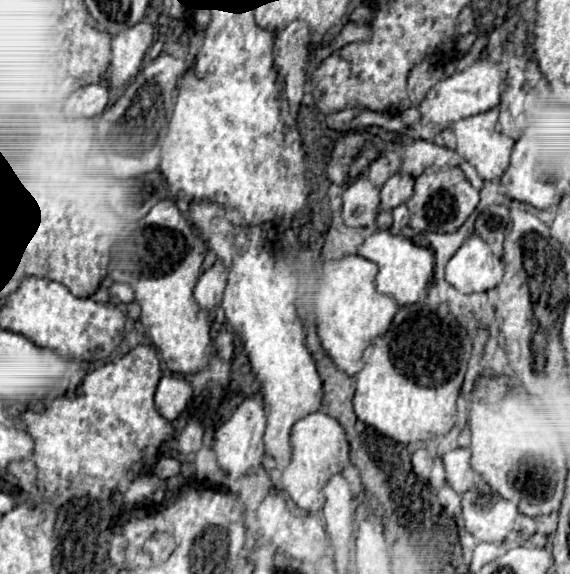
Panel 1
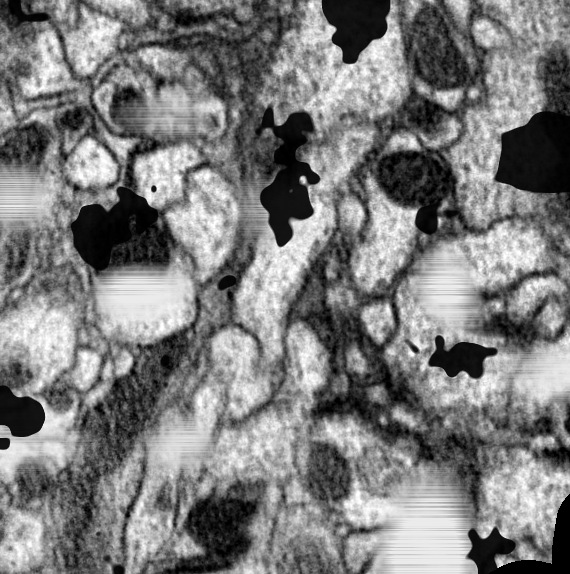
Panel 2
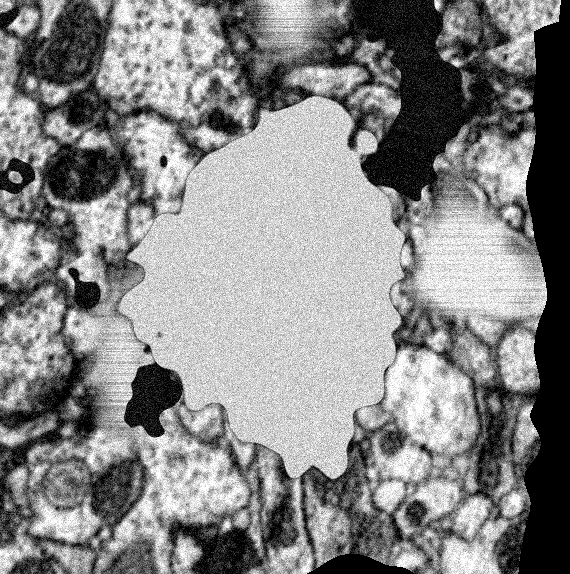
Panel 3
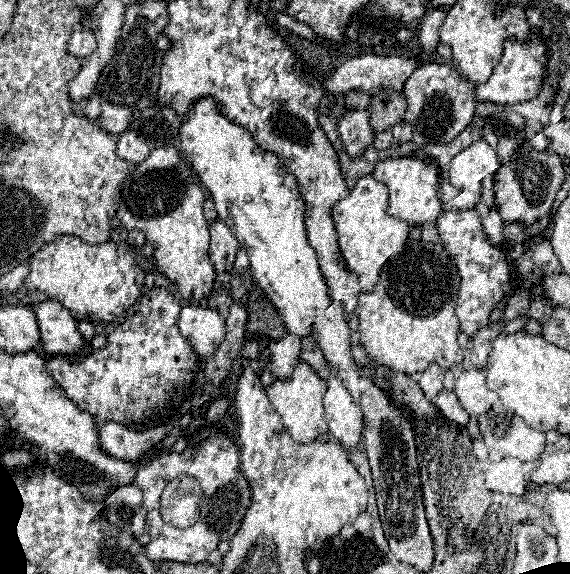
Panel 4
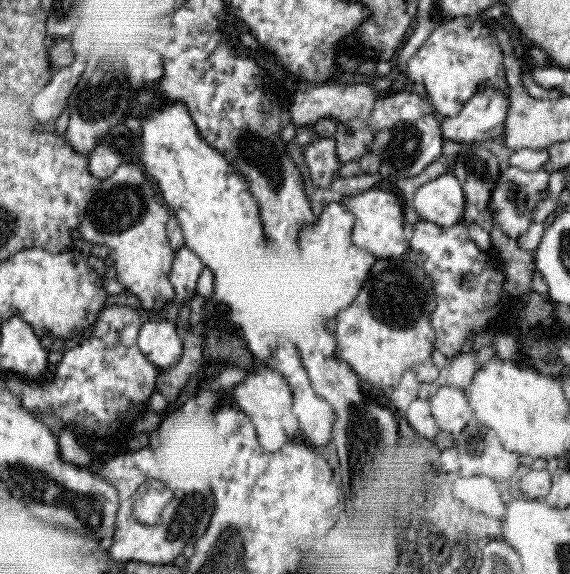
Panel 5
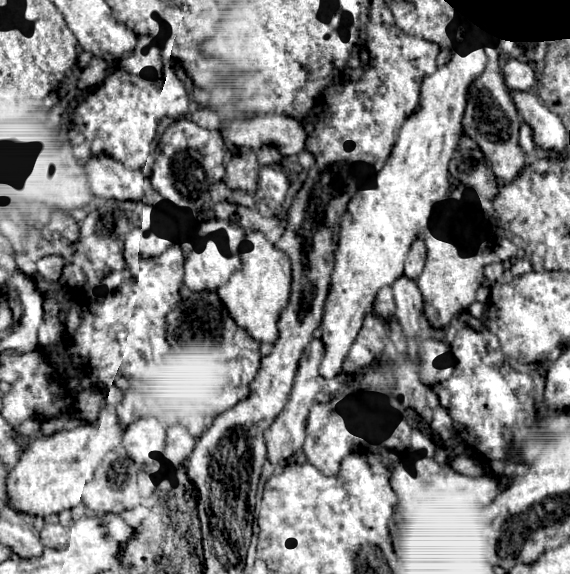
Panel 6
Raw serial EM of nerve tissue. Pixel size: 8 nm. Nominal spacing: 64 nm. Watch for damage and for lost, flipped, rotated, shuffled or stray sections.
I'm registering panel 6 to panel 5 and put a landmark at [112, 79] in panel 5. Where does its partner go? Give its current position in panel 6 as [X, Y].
[478, 102]

